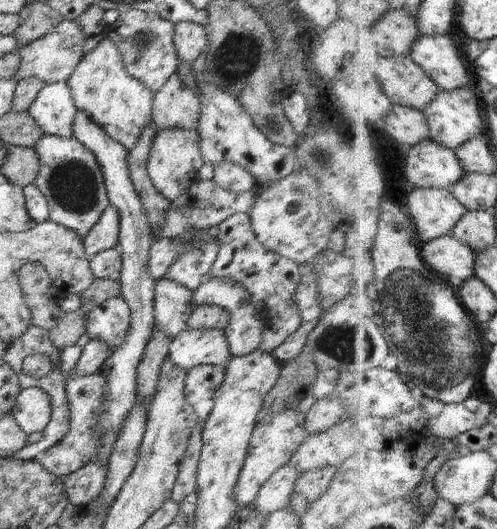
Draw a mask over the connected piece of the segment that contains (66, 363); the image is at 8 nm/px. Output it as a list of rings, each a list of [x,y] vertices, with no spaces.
[[[74,345],[61,351],[60,370],[67,376],[64,384],[64,390],[68,399],[69,406],[69,427],[67,435],[52,448],[37,456],[37,461],[50,475],[59,478],[67,478],[78,469],[84,468],[87,464],[93,462],[96,454],[96,435],[94,427],[97,421],[97,412],[103,406],[103,396],[107,390],[105,378],[99,373],[78,374],[75,366],[83,353],[84,348]]]

